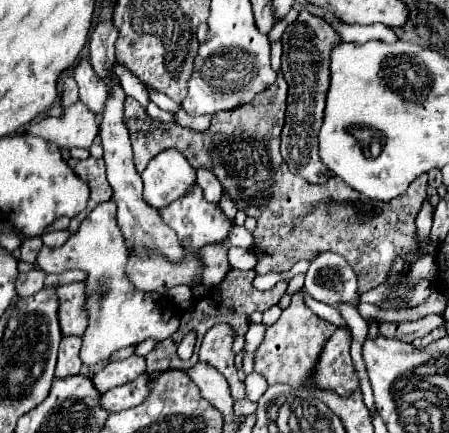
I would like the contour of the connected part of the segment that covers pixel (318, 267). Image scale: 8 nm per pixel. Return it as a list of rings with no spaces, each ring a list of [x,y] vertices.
[[[327,252],[315,258],[305,274],[307,292],[325,304],[357,300],[357,276],[343,256]]]

